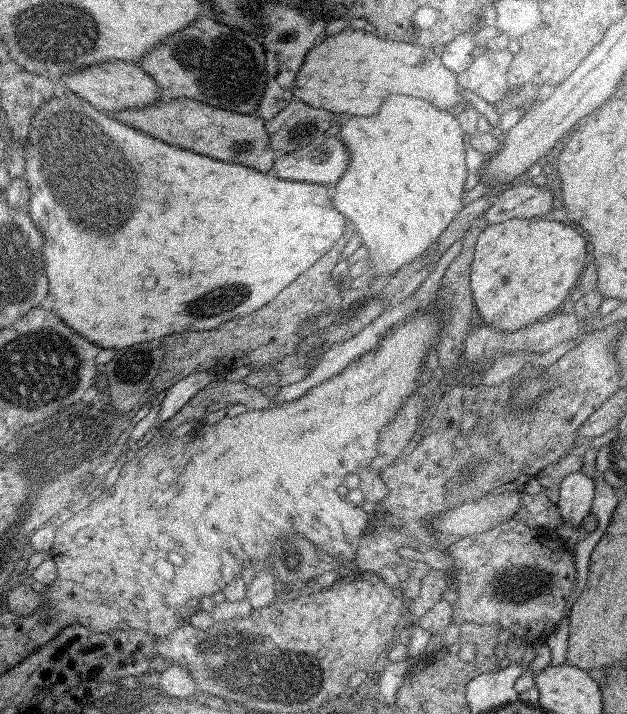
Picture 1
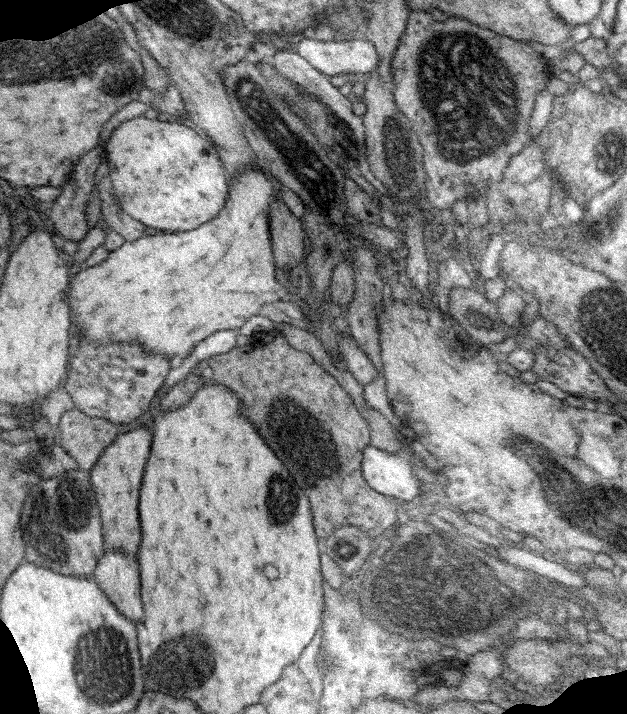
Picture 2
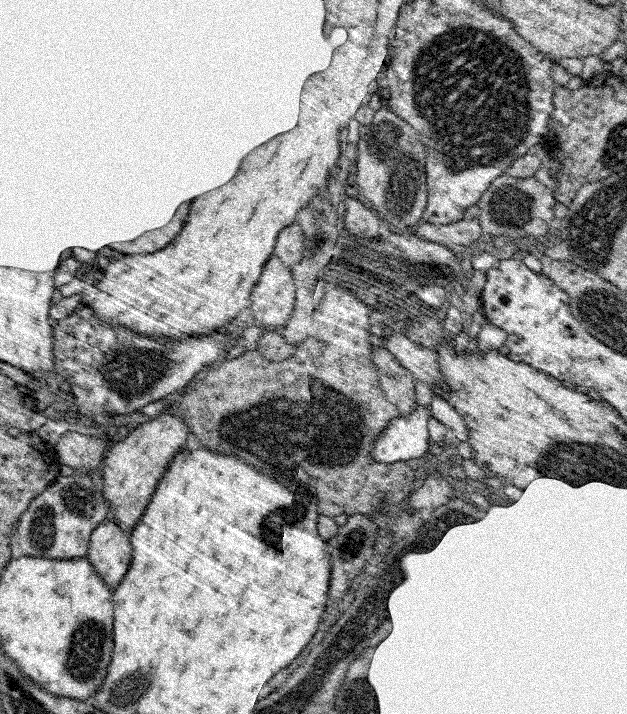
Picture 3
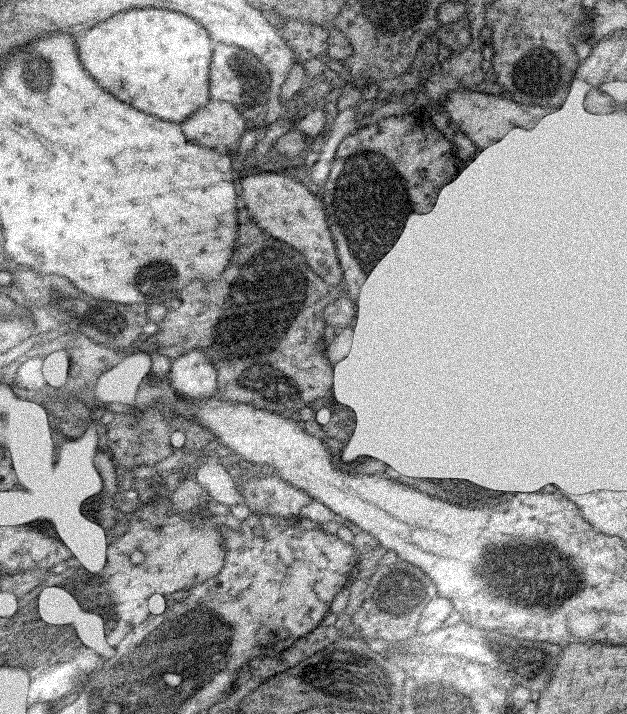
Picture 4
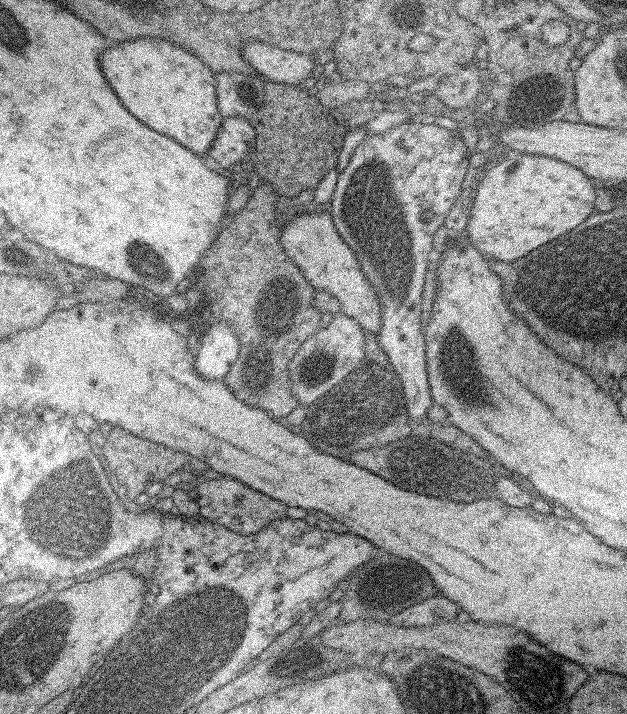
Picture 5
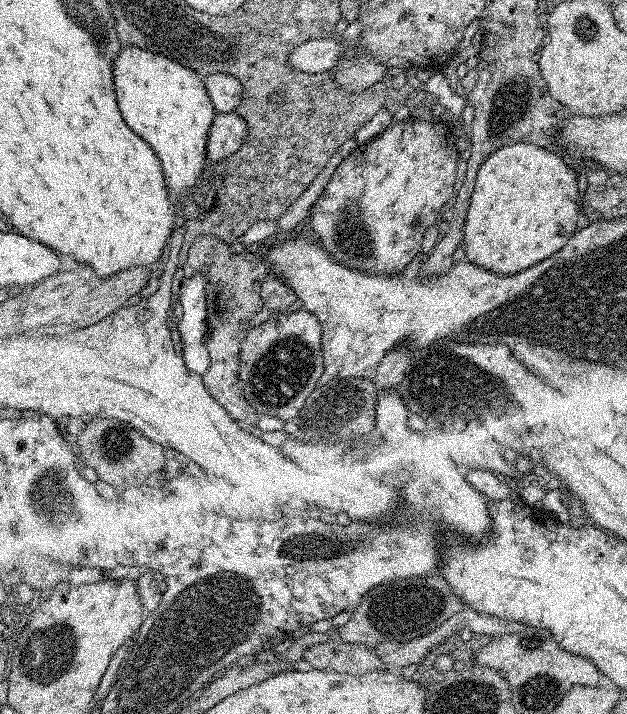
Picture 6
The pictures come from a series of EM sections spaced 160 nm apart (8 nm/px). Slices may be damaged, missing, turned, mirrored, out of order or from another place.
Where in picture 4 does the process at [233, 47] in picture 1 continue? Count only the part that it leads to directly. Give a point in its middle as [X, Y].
[238, 76]

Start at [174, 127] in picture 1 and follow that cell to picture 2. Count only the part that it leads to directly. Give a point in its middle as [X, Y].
[116, 475]

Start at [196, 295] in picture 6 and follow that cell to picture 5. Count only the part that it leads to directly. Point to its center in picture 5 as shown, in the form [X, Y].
[220, 351]

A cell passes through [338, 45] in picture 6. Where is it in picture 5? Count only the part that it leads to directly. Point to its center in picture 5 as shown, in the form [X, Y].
[280, 66]

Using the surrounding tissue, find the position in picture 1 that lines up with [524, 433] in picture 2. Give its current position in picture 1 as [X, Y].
[182, 528]

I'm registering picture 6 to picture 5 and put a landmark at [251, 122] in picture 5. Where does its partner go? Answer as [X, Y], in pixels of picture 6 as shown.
[233, 112]

